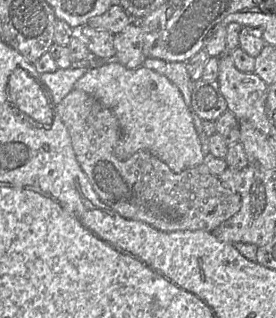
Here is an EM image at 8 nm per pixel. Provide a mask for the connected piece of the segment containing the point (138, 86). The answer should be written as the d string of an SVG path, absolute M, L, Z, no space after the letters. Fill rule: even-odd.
M111 60L101 66L89 68L88 72L78 79L74 89L92 95L117 117L121 137L114 152L119 159L127 159L136 152L145 150L167 164L175 173L203 163L206 154L194 125L193 112L185 103L181 91L167 77L142 66L127 68L116 60Z

